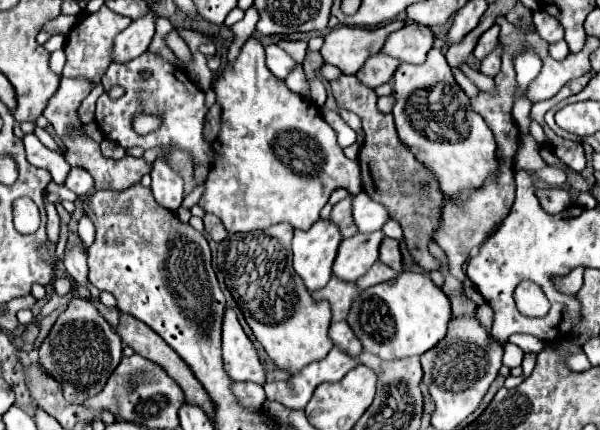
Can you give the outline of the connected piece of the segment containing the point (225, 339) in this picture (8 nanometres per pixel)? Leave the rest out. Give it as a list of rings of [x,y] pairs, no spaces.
[[[230,307],[226,309],[222,323],[222,357],[226,373],[230,373],[234,381],[252,381],[258,385],[266,383],[266,371],[254,343],[248,339]]]

